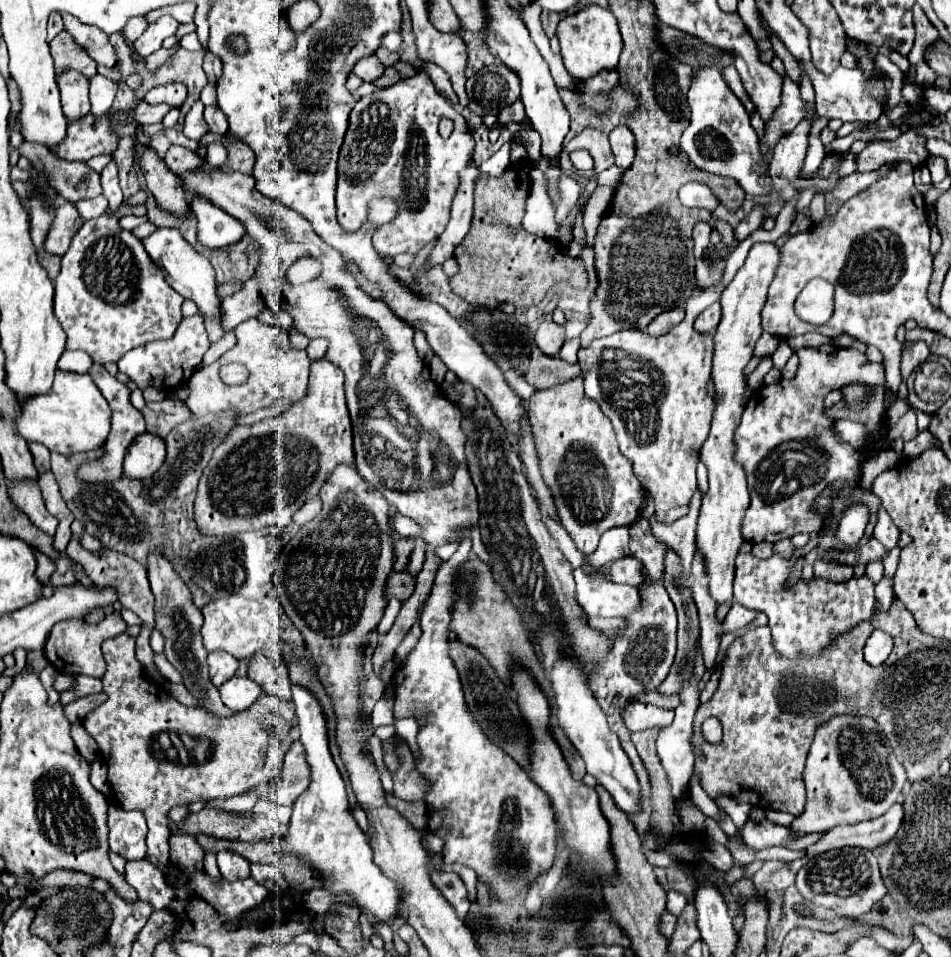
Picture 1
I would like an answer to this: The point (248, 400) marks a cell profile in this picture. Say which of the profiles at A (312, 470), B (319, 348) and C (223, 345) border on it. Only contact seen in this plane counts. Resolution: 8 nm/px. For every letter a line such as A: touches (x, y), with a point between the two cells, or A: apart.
A: touches (308, 385)
B: touches (307, 356)
C: touches (225, 352)

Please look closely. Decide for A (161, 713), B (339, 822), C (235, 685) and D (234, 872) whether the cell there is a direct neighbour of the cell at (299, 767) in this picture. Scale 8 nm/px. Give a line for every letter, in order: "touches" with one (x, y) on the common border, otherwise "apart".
A: touches (283, 762)
B: touches (308, 769)
C: apart
D: apart

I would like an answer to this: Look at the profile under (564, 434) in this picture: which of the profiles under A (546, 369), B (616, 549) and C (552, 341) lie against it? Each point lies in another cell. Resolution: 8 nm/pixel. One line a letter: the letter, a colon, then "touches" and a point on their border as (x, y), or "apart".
A: touches (558, 384)
B: touches (606, 531)
C: apart

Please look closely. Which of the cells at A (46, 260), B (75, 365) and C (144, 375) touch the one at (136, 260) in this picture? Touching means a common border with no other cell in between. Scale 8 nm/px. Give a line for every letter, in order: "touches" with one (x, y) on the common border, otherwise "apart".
A: touches (60, 268)
B: touches (83, 351)
C: touches (153, 340)

